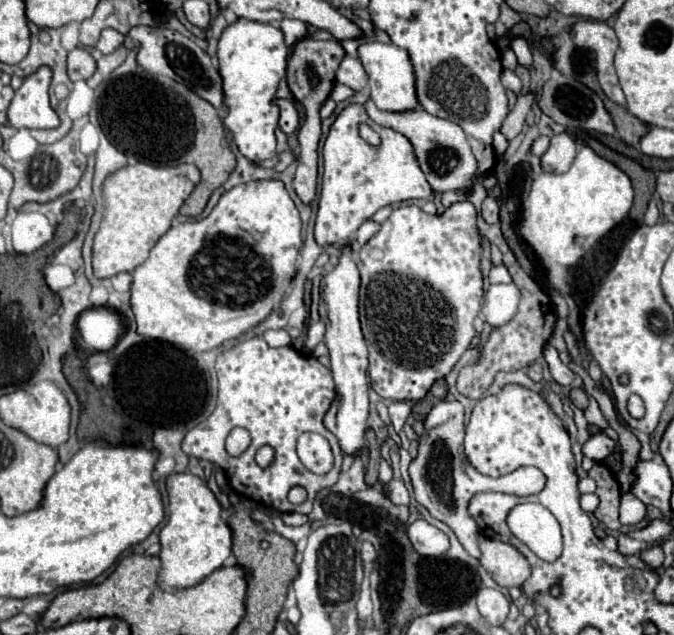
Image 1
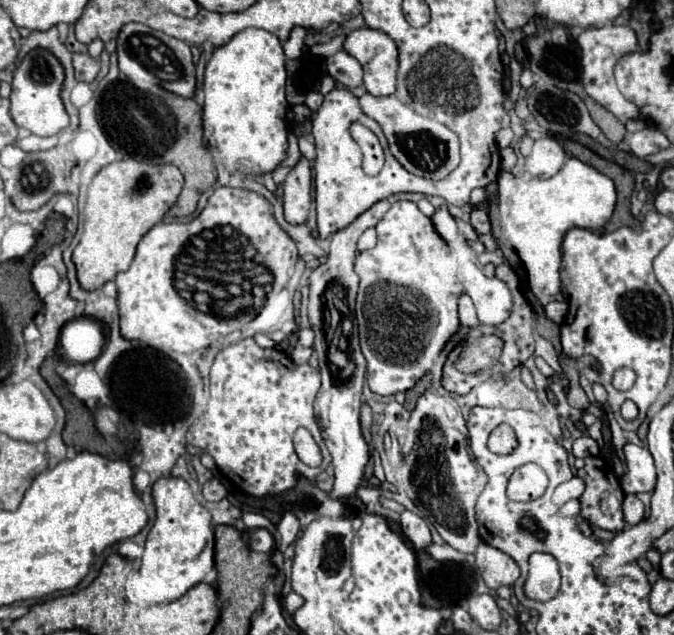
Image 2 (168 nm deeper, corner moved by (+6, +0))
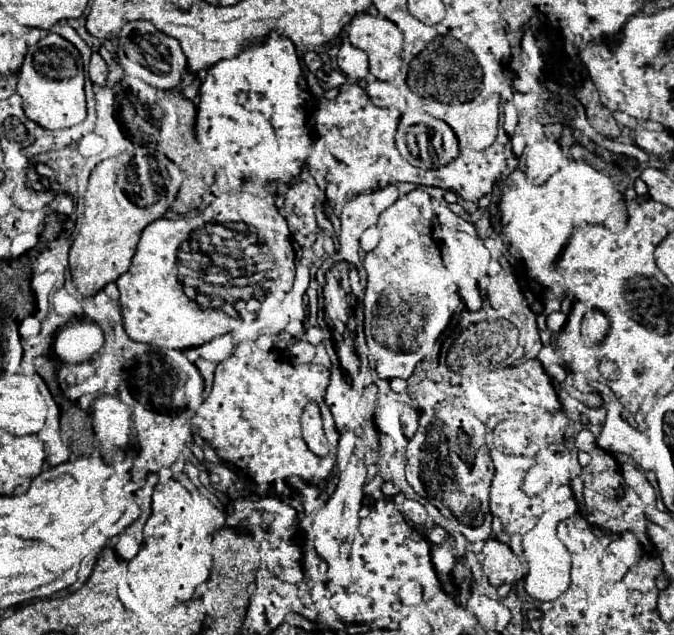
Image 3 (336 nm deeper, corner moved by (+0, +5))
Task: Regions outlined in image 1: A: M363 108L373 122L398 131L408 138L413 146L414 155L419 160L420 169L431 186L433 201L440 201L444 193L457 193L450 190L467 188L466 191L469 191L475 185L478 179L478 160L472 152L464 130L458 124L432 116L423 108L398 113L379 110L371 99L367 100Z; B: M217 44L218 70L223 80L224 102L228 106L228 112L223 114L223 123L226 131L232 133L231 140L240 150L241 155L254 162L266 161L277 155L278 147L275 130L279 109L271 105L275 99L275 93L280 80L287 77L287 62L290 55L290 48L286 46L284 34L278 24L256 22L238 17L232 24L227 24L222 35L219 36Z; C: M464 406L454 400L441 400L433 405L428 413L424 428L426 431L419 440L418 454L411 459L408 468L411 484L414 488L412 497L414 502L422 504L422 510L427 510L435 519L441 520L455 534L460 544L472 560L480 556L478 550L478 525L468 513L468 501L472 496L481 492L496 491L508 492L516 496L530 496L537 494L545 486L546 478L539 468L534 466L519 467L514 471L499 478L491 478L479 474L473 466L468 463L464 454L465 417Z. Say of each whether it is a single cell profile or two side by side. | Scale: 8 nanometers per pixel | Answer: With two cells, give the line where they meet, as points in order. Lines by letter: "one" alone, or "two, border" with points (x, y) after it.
A: one
B: one
C: one

